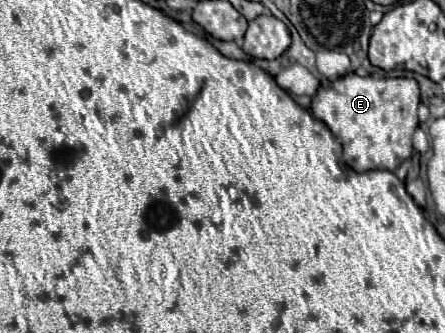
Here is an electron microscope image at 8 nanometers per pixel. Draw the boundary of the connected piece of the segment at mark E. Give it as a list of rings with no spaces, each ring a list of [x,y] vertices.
[[[347,73],[335,81],[327,81],[319,87],[317,95],[313,97],[311,111],[315,119],[323,121],[335,139],[343,147],[345,164],[353,167],[357,173],[371,171],[371,169],[397,169],[403,161],[407,161],[413,153],[411,137],[419,125],[417,121],[417,107],[420,105],[419,85],[411,77],[383,77],[375,79],[372,75],[359,76],[357,73]]]

